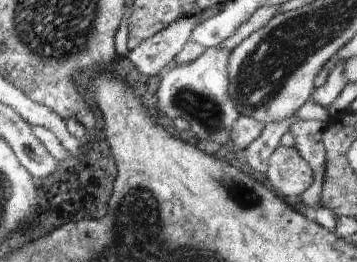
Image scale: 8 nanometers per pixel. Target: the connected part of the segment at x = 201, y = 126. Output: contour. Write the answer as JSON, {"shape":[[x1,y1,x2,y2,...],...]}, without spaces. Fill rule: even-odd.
{"shape":[[222,47,206,48,206,51,188,63,175,65,161,77,156,91,158,105,156,107,172,121,176,118,189,123,191,134,197,135,202,141,214,141,222,147,232,145,230,131,234,121,240,117,234,103,228,95,229,77,228,60,232,49]]}

